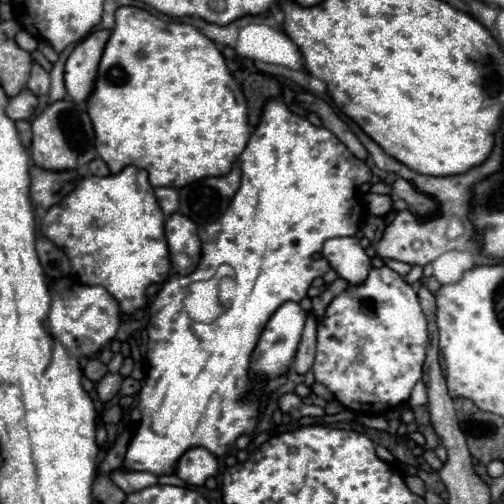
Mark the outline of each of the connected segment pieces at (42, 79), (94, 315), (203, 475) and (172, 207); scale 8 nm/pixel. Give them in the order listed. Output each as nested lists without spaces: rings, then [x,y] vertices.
[[[34,62],[30,80],[28,80],[28,90],[32,90],[32,94],[36,96],[42,96],[42,94],[48,94],[48,88],[50,88],[50,74]]]
[[[72,276],[60,278],[58,282],[50,284],[50,296],[52,306],[48,314],[48,326],[50,334],[74,356],[92,356],[102,346],[106,346],[110,340],[114,340],[118,326],[120,326],[120,306],[108,290],[102,286],[84,286],[80,282],[74,282]]]
[[[190,448],[176,466],[176,474],[190,486],[204,486],[210,476],[216,476],[218,460],[206,448]]]
[[[156,188],[156,198],[166,216],[170,216],[178,210],[178,192],[174,188]]]

